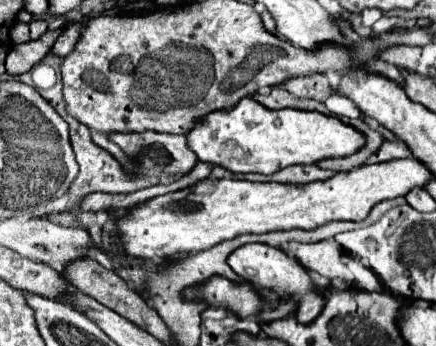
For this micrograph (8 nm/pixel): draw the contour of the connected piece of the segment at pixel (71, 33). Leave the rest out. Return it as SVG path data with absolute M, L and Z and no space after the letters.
M80 22L78 24L72 24L70 28L66 28L66 32L50 48L50 54L60 56L60 58L64 58L66 54L70 54L72 48L74 48L74 44L76 44L76 40L78 40L78 36L80 36L80 28L82 28Z

